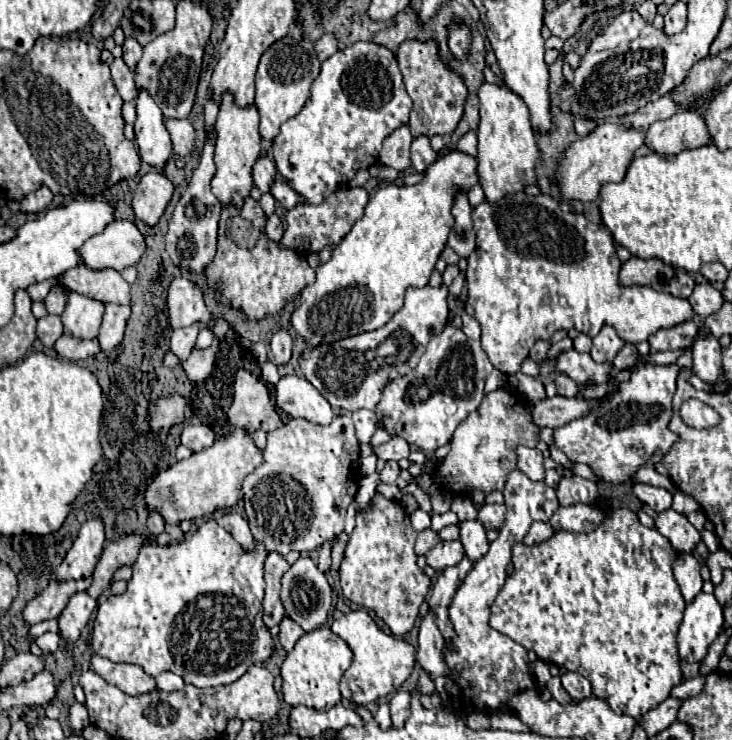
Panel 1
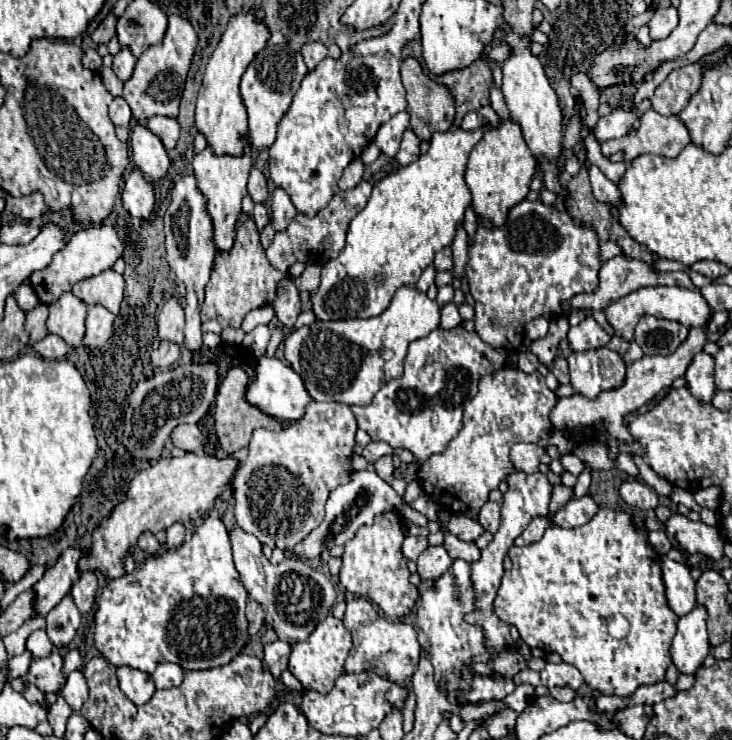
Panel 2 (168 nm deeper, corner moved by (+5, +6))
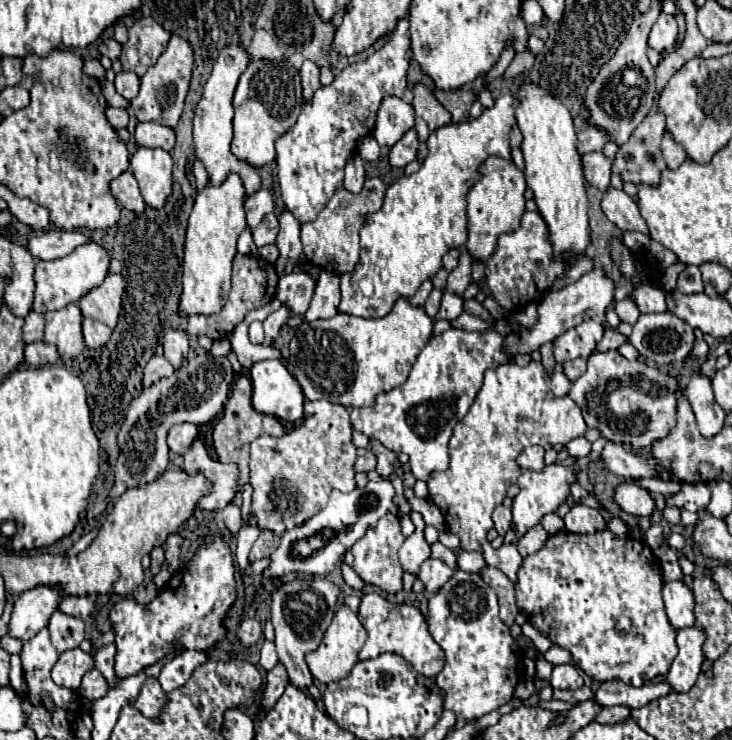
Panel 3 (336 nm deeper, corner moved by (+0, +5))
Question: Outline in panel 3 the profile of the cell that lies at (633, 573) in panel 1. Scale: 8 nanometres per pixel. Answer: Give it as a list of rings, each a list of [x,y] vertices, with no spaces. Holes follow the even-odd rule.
[[[609,529],[595,535],[561,531],[557,535],[551,535],[543,549],[525,557],[517,575],[517,607],[527,615],[529,623],[543,631],[543,635],[551,637],[555,645],[569,649],[573,663],[581,667],[591,679],[601,683],[619,679],[627,685],[641,687],[653,677],[665,675],[667,667],[671,667],[671,659],[675,659],[677,651],[677,631],[667,623],[661,597],[661,565],[649,545],[631,537],[615,539]],[[619,617],[627,617],[631,621],[629,633],[617,633]]]

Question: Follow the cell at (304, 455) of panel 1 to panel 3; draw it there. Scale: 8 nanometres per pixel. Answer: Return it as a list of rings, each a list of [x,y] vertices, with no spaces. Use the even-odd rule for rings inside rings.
[[[305,401],[301,427],[285,433],[283,437],[263,435],[251,443],[251,511],[257,517],[259,529],[269,529],[283,535],[283,531],[307,521],[311,515],[317,515],[327,505],[333,489],[355,489],[353,463],[357,455],[351,435],[353,429],[347,407],[327,401]]]

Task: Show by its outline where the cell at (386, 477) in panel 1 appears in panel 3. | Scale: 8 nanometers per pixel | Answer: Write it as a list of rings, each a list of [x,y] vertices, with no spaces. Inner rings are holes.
[[[369,439],[369,451],[377,457],[377,467],[375,467],[375,471],[377,471],[381,477],[389,477],[389,475],[393,473],[393,469],[395,469],[397,455],[395,455],[391,449],[383,447],[377,439]]]

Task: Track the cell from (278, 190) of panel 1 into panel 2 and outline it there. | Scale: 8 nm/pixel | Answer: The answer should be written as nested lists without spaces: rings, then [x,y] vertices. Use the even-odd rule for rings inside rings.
[[[284,188],[274,190],[270,208],[272,208],[272,224],[276,230],[284,230],[288,226],[290,218],[294,218],[294,214],[296,214],[296,208]]]

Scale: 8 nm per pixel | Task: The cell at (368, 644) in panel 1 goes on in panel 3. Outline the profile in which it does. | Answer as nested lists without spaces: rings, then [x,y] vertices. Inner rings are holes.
[[[367,593],[361,599],[361,607],[359,607],[359,619],[367,629],[367,643],[363,645],[359,659],[375,659],[381,653],[397,653],[403,659],[407,659],[409,663],[413,663],[413,667],[427,677],[435,677],[443,665],[445,665],[445,655],[443,649],[435,643],[435,639],[431,637],[429,629],[427,629],[427,621],[423,617],[423,613],[413,607],[413,605],[399,605],[399,603],[391,603],[385,597],[381,597],[379,593]]]

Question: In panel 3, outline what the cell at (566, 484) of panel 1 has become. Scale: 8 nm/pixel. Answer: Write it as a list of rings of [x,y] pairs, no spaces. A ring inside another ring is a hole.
[[[555,513],[545,515],[545,517],[541,519],[541,527],[543,527],[549,535],[555,535],[555,533],[559,533],[559,531],[565,529],[565,527],[563,527],[563,519],[561,519],[559,515],[555,515]]]

